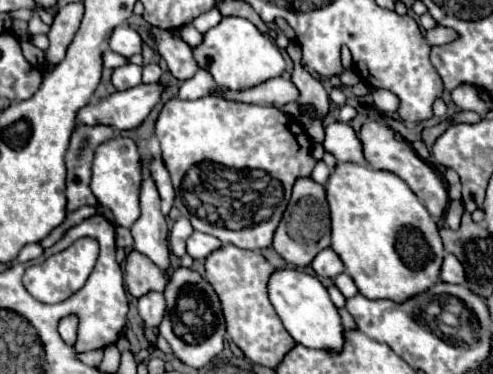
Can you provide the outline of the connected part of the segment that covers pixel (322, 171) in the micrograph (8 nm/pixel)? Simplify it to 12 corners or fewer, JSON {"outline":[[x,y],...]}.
{"outline":[[317,162],[311,178],[319,184],[327,184],[331,170],[325,162]]}

